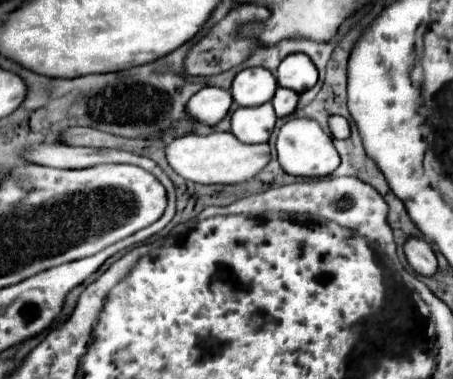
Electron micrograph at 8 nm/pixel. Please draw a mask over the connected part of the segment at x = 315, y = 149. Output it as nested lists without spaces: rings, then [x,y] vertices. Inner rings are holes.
[[[291,119],[287,121],[277,137],[277,155],[281,167],[289,175],[303,177],[325,177],[331,175],[339,167],[339,153],[333,147],[331,135],[327,135],[317,121],[313,119]]]

